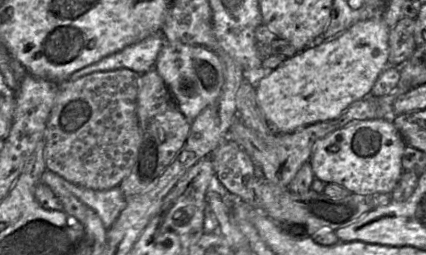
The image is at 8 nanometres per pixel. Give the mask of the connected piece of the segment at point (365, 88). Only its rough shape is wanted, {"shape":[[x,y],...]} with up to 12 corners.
{"shape":[[383,19],[267,71],[276,132],[336,119],[389,65]]}

